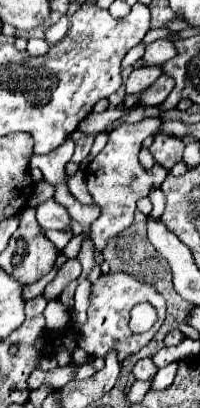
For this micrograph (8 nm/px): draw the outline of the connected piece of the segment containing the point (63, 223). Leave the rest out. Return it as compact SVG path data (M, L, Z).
M48 199L36 207L38 223L44 231L58 229L58 231L72 231L72 219L64 205L56 203L54 199Z

